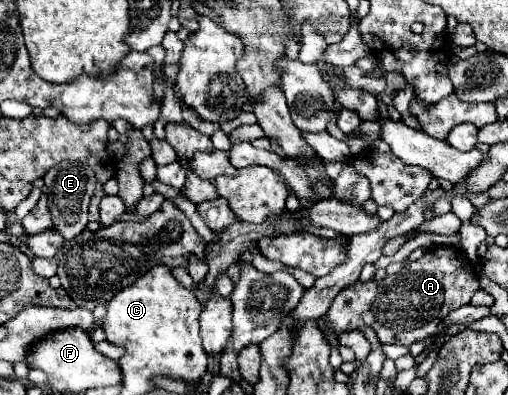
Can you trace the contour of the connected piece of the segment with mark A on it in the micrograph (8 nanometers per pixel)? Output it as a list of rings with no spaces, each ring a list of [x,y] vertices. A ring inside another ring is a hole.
[[[436,245],[426,249],[418,261],[412,261],[398,275],[386,275],[380,281],[356,281],[344,287],[328,309],[332,329],[340,333],[368,325],[376,331],[380,343],[396,343],[406,347],[432,337],[438,323],[450,311],[468,305],[474,291],[480,289],[478,277],[472,273],[464,257],[466,253],[456,245]]]

